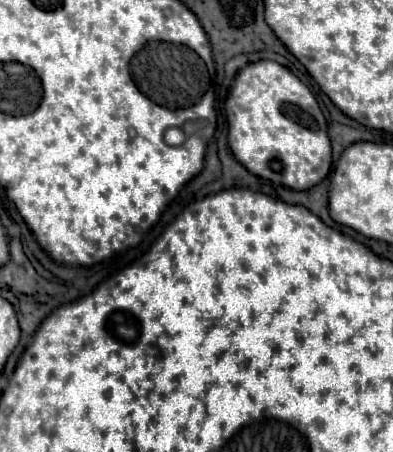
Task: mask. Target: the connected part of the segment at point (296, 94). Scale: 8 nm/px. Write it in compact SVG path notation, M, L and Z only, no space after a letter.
M269 59L243 67L237 73L231 93L225 101L225 113L229 123L229 149L253 175L281 183L295 191L309 189L327 177L331 169L331 141L327 135L325 117L313 93L287 67Z

